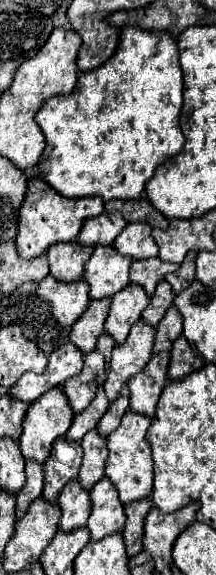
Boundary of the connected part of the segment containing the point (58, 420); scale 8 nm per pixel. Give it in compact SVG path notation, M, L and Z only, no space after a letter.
M53 387L39 401L31 403L23 419L23 433L19 445L25 459L45 463L51 453L53 441L63 437L73 423L73 409L61 389Z

